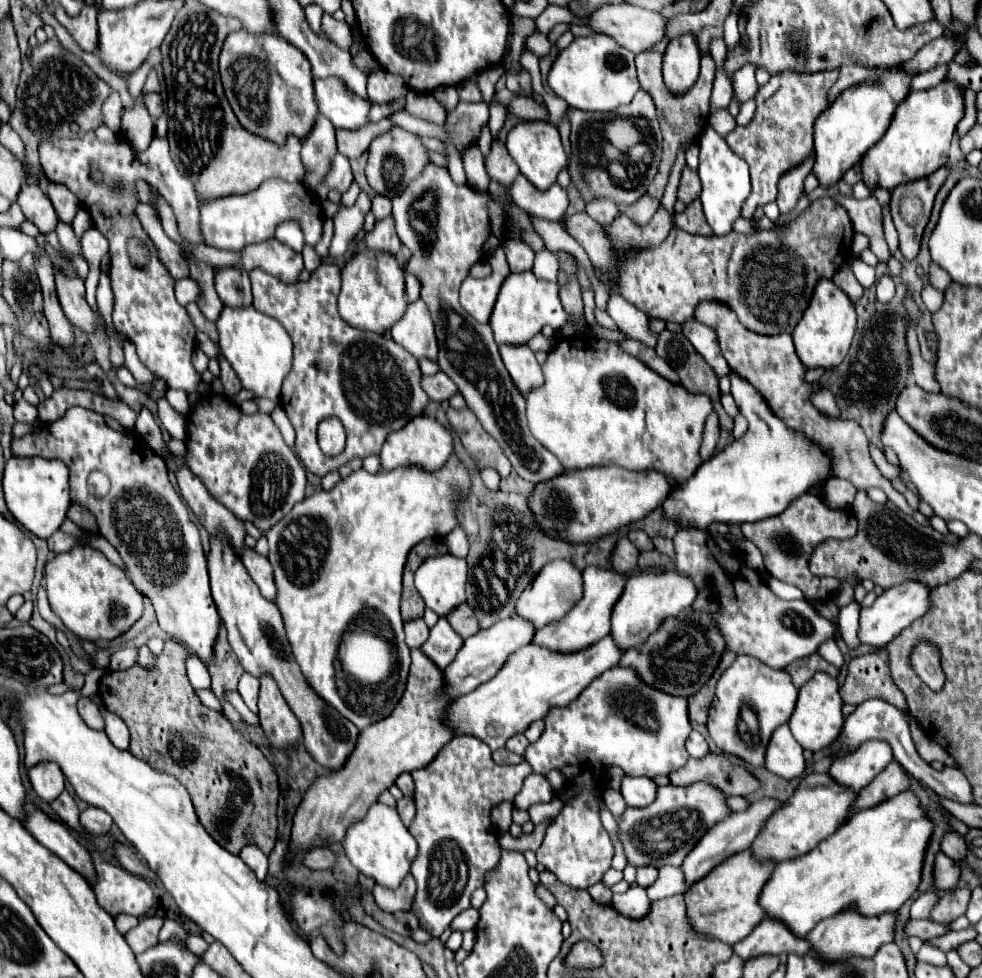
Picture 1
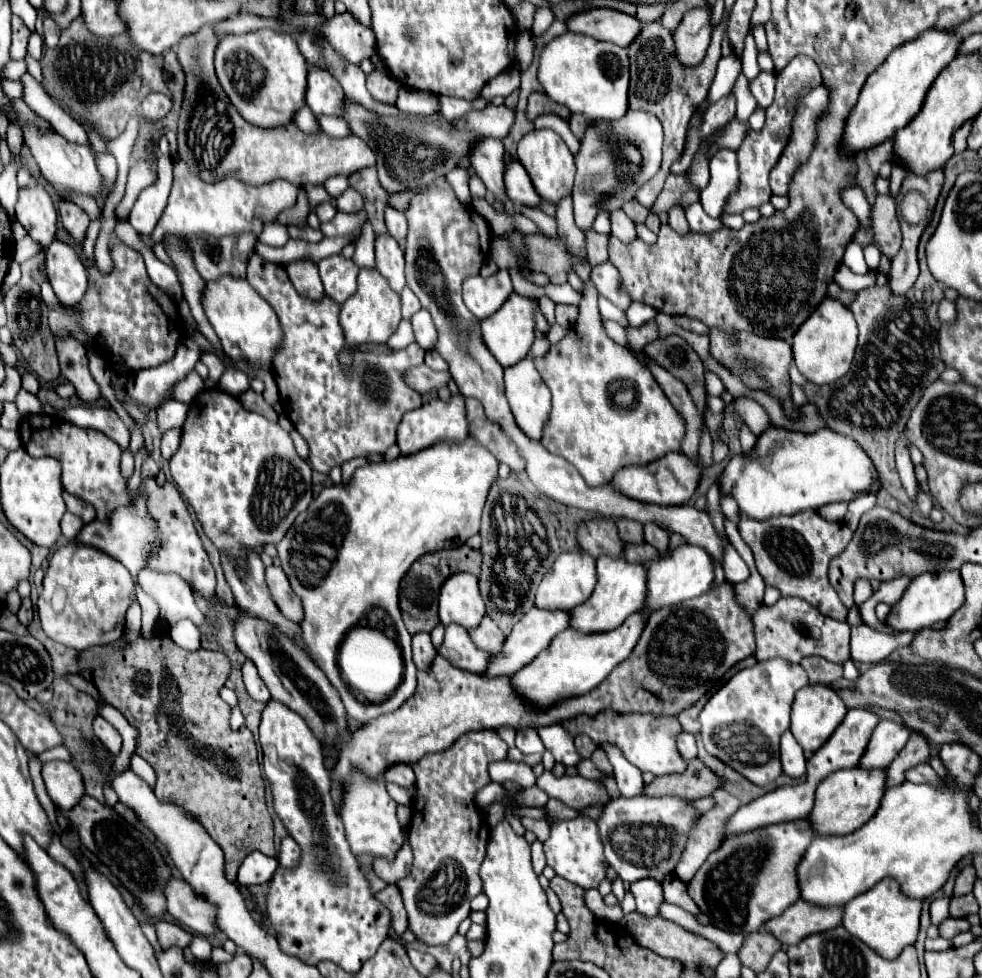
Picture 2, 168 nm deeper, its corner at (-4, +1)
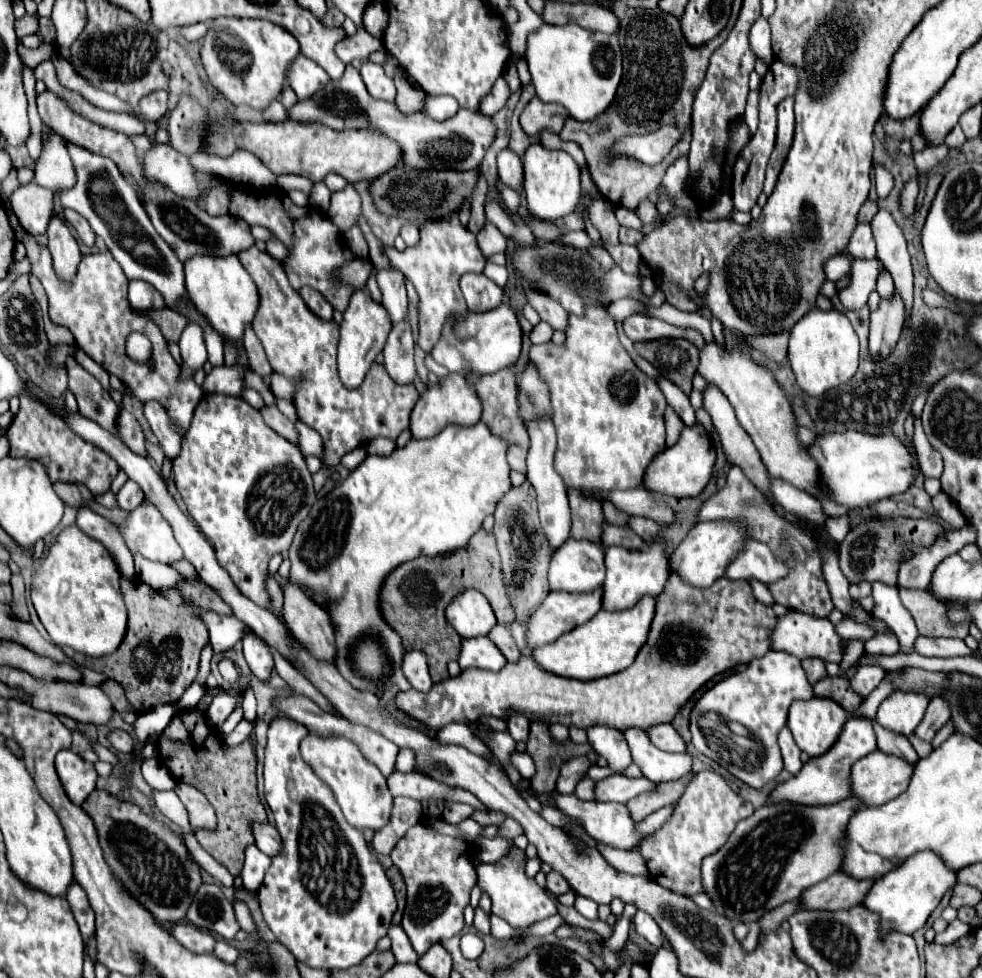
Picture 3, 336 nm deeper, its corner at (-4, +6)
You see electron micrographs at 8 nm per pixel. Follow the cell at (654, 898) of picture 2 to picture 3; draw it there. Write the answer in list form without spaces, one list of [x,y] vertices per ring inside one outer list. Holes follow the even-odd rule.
[[[638,910],[636,916],[634,916],[634,922],[636,922],[636,930],[640,936],[644,936],[650,944],[654,946],[662,946],[662,936],[660,936],[660,928],[656,926],[654,918],[650,914],[644,914],[644,910]]]

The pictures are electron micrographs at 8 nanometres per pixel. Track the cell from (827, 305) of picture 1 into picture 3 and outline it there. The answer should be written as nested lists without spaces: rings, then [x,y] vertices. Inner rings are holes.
[[[810,310],[790,332],[788,360],[796,374],[796,382],[810,396],[820,396],[852,378],[858,368],[858,336],[848,316],[838,310]]]

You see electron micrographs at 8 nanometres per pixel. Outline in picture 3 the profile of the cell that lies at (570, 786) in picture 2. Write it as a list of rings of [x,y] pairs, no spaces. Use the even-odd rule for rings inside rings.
[[[612,774],[612,776],[596,782],[594,794],[596,794],[596,800],[600,800],[600,802],[622,802],[622,804],[626,804],[634,796],[638,796],[646,790],[652,790],[652,786],[654,784],[646,778],[628,778],[628,776]]]

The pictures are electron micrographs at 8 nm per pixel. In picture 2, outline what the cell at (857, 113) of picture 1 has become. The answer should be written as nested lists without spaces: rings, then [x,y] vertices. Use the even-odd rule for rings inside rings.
[[[932,27],[930,31],[920,33],[918,39],[912,39],[912,43],[904,43],[902,47],[894,49],[862,87],[860,99],[852,109],[844,129],[844,151],[858,153],[860,149],[870,149],[894,137],[898,129],[906,127],[922,109],[924,97],[940,71],[958,55],[960,43],[962,39],[956,37],[954,29]]]

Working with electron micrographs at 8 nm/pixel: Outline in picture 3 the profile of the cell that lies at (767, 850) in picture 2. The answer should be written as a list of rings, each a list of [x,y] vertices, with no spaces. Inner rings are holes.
[[[846,798],[828,806],[800,806],[800,804],[768,804],[758,808],[752,816],[744,818],[728,842],[702,862],[702,882],[710,896],[716,914],[726,916],[732,924],[744,922],[752,924],[760,920],[768,910],[782,906],[784,902],[798,900],[804,890],[822,882],[840,868],[840,838],[850,820],[858,810],[856,798]]]

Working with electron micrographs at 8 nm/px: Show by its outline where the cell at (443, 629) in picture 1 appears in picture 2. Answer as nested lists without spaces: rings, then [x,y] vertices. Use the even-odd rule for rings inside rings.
[[[460,625],[446,627],[440,655],[446,657],[454,667],[474,673],[484,673],[488,669],[488,663],[492,661],[492,655],[488,651],[478,649],[468,631]]]

